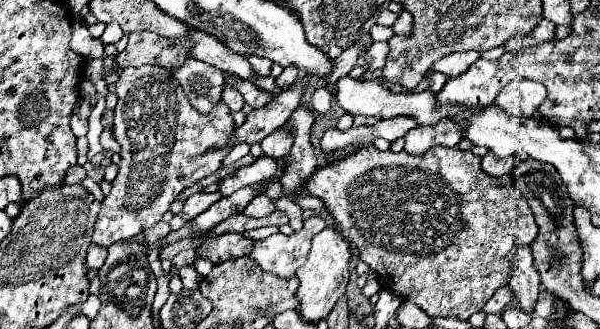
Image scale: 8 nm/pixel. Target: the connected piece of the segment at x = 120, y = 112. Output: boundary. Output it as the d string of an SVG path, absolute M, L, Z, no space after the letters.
M162 66L124 68L116 82L116 94L114 138L122 146L122 160L92 236L94 244L104 248L152 228L184 188L214 174L230 150L226 142L234 132L232 114L224 102L214 106L212 112L200 114L190 106L172 72Z

